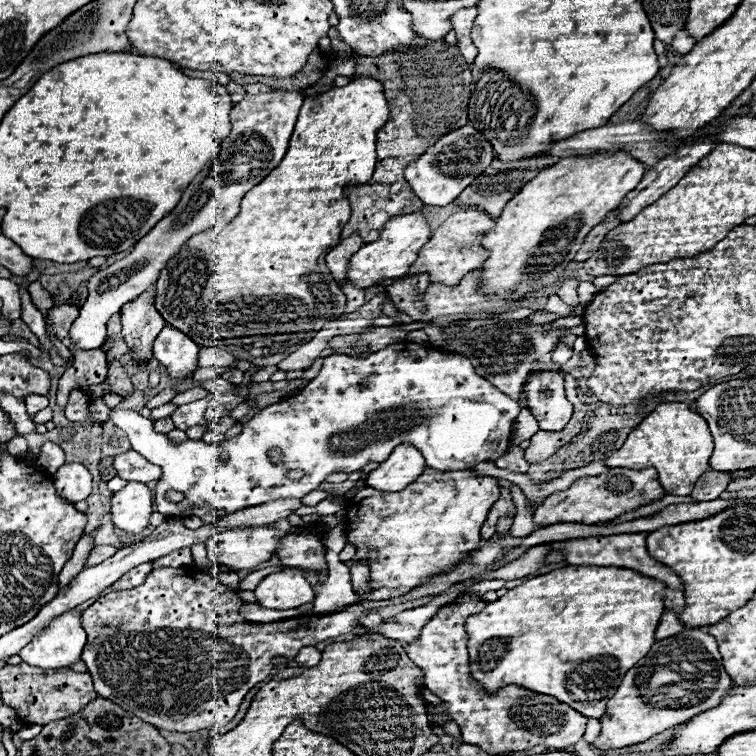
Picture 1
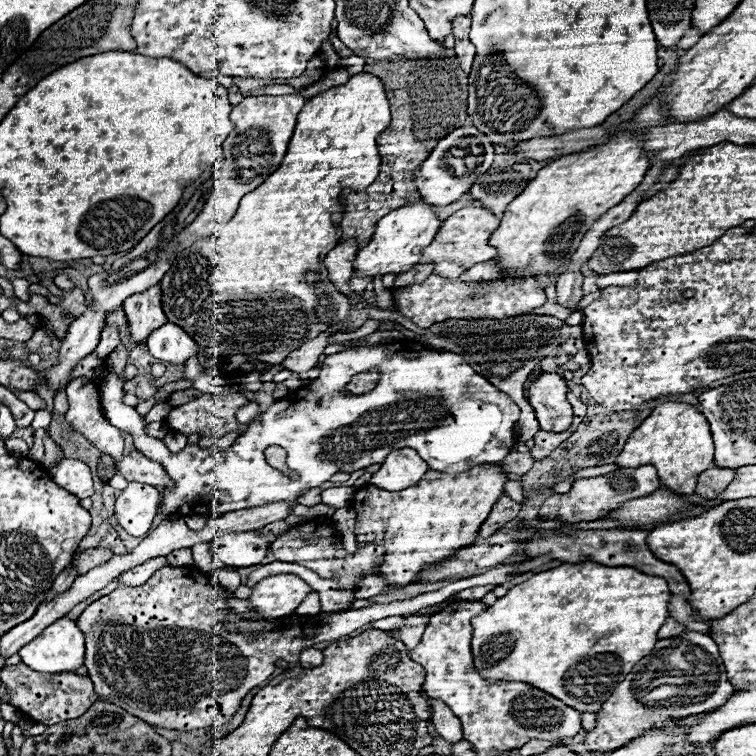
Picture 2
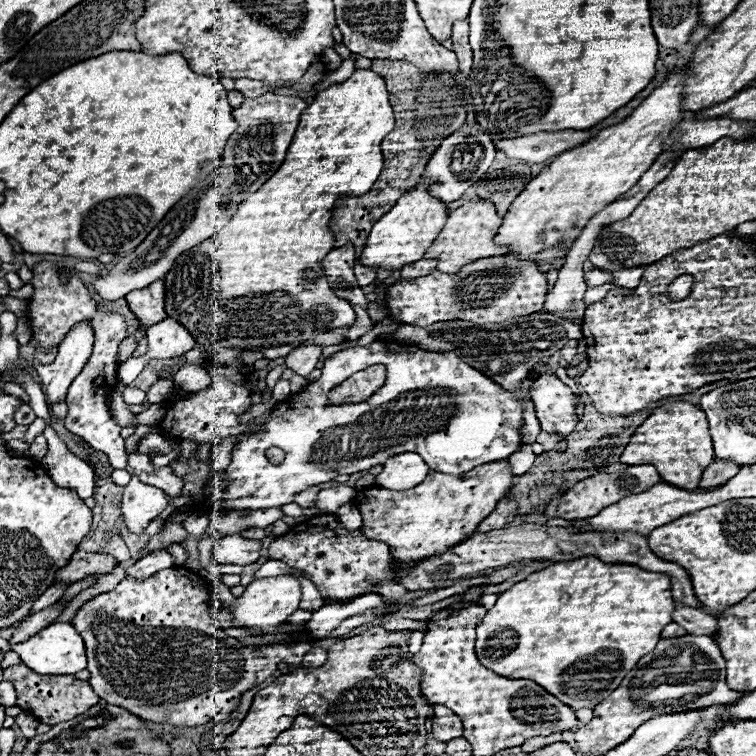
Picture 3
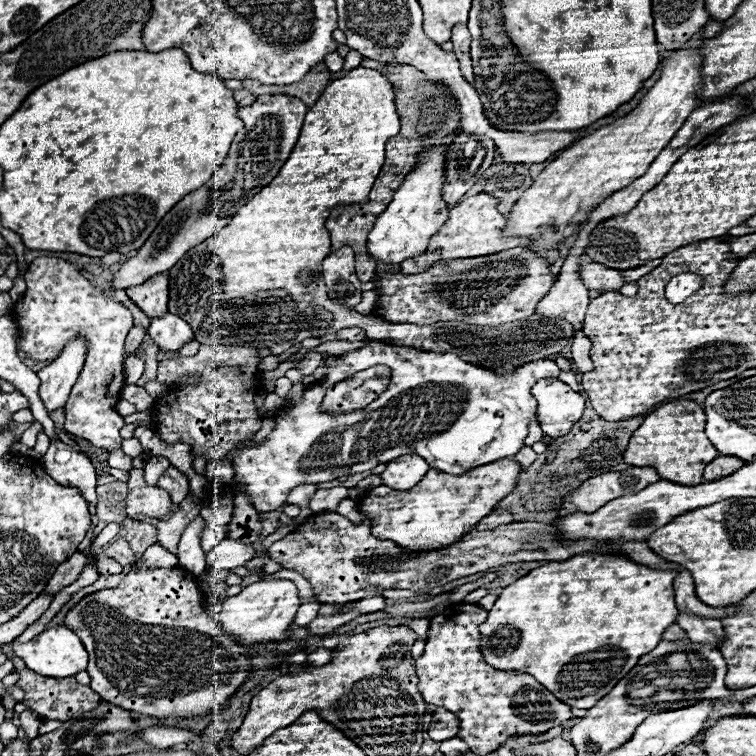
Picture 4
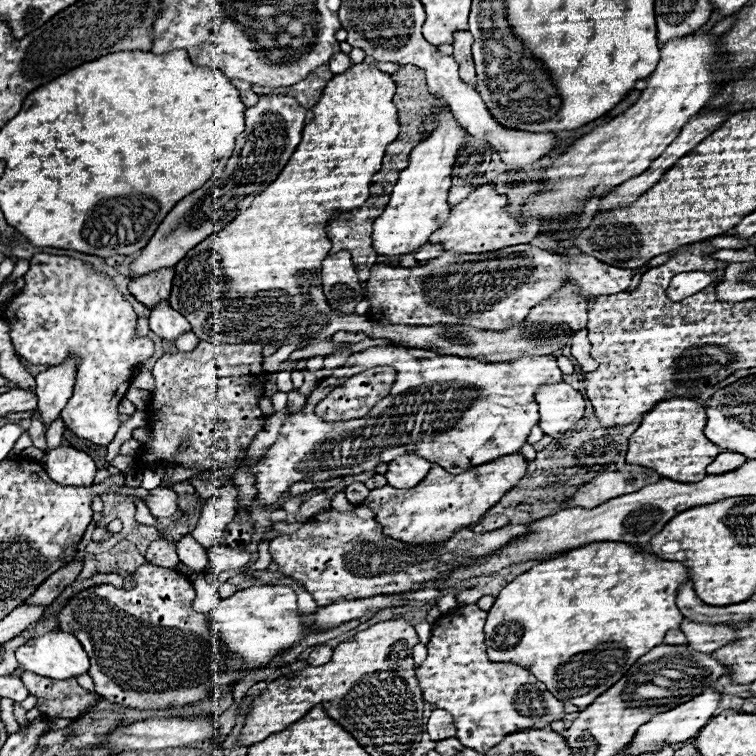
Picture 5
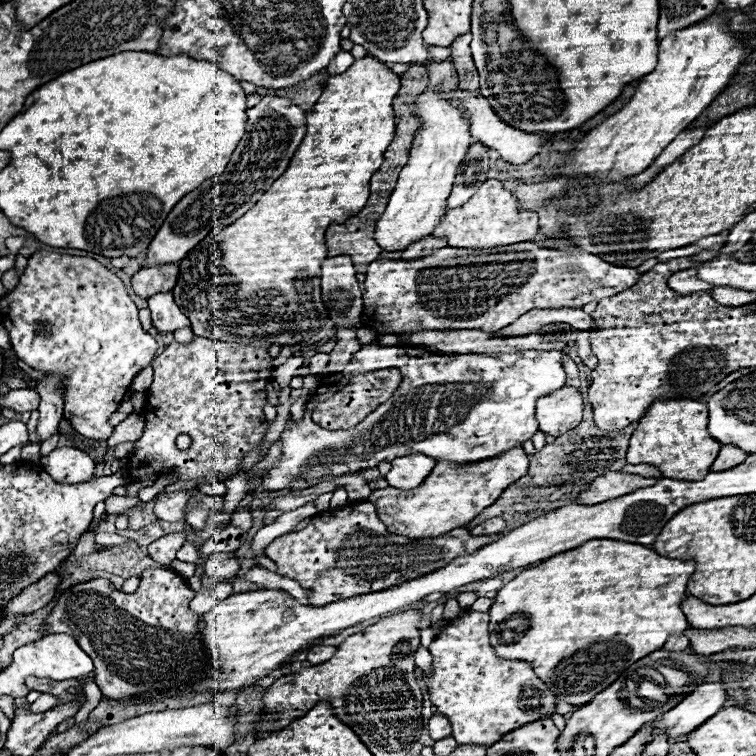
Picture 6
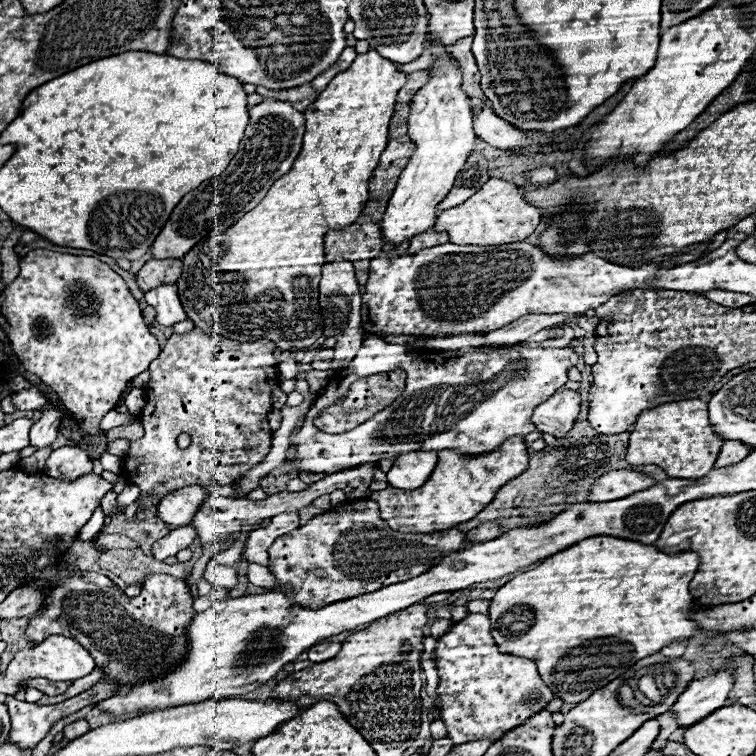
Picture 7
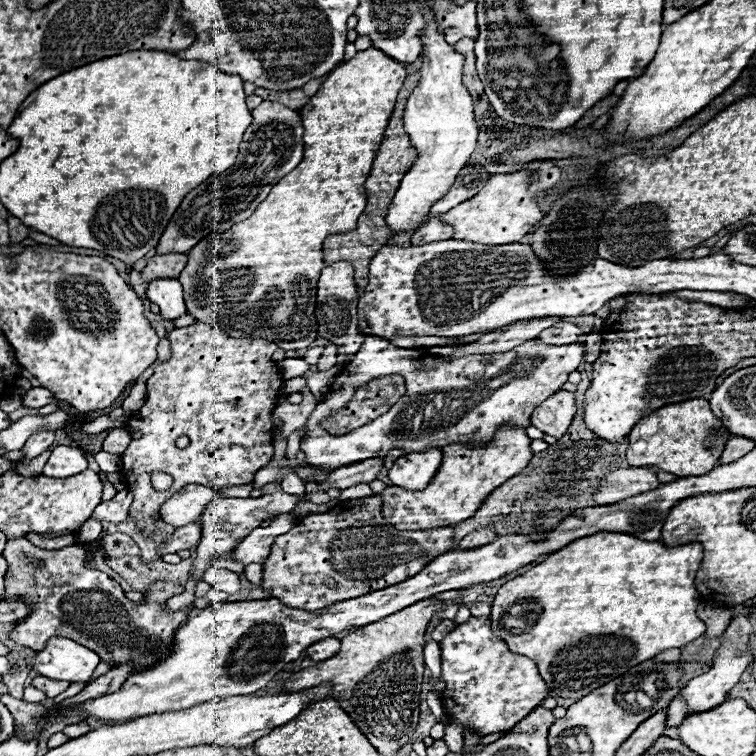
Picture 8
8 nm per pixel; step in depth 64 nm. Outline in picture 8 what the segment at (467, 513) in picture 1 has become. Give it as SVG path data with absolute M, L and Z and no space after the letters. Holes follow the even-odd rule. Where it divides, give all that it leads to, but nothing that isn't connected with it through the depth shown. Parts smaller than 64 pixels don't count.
M500 426L492 442L480 444L478 448L472 448L462 442L444 446L442 466L428 488L408 492L404 488L388 486L384 492L380 492L384 498L382 506L384 518L398 530L430 530L436 526L454 526L470 518L496 486L520 474L528 466L532 458L530 442L532 440L528 438L524 428Z

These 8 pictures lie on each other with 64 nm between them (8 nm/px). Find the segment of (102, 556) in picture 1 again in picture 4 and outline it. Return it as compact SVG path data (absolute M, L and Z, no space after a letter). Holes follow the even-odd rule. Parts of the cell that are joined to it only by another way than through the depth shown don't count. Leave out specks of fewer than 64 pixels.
M82 552L72 554L72 558L68 558L68 562L64 562L64 564L58 566L58 570L56 570L54 576L50 578L50 582L46 584L46 588L44 588L42 594L54 596L54 594L58 594L62 588L66 588L66 586L70 586L72 582L76 582L76 578L80 576L80 572L82 572L82 568L86 566L86 562L88 562L88 560L86 560L86 554L82 554ZM96 560L96 566L98 566L98 572L100 574L122 574L122 566L118 562L112 562L112 560Z

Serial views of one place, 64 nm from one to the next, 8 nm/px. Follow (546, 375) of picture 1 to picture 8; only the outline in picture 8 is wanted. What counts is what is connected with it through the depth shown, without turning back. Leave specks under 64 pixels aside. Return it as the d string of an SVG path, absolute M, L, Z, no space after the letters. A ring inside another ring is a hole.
M558 390L556 394L552 394L552 398L544 400L540 406L534 408L530 422L538 430L554 438L560 438L568 430L574 414L576 414L574 394L568 390Z

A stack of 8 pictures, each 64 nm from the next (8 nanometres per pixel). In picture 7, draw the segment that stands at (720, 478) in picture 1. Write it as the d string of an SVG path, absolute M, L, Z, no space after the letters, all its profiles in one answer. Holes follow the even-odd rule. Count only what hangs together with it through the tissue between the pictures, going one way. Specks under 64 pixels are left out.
M726 440L720 450L720 456L716 460L716 466L730 466L732 462L740 462L740 458L750 454L750 450L752 448L742 444L740 440Z

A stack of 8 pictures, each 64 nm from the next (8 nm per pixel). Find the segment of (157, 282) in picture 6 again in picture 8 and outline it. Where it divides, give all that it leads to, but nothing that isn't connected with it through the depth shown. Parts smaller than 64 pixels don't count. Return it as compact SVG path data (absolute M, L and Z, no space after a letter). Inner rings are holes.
M174 252L156 254L148 262L148 266L142 270L142 280L150 282L150 278L160 278L160 276L172 278L172 276L178 276L186 268L186 262L188 262L186 254L174 254Z

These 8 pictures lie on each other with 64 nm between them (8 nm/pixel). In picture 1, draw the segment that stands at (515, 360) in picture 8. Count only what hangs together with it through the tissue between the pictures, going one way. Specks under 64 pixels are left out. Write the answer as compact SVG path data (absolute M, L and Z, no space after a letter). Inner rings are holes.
M398 342L366 358L354 358L346 354L332 354L324 358L320 374L314 380L310 380L306 388L302 388L298 394L278 404L262 408L258 414L254 414L254 418L250 418L244 424L238 436L234 436L224 444L207 444L202 440L190 439L172 444L166 438L166 434L154 432L152 420L126 408L112 408L108 420L128 434L132 450L144 454L144 458L162 468L162 478L154 490L156 510L164 516L180 516L180 518L198 516L208 524L216 522L216 518L224 514L264 504L268 500L302 498L310 490L318 488L332 472L350 474L362 470L370 462L384 462L388 454L404 442L414 444L426 458L428 466L440 472L468 470L480 462L496 462L510 448L512 424L518 414L520 414L518 402L496 390L496 386L492 386L482 376L478 376L468 358L454 352L440 352L416 342ZM270 448L282 450L282 466L274 466L268 460ZM223 453L228 454L228 458L222 458ZM215 459L224 464L216 466ZM288 468L300 468L304 470L304 476L300 480L288 480L286 478ZM170 490L182 492L184 500L180 502L166 500L166 492Z

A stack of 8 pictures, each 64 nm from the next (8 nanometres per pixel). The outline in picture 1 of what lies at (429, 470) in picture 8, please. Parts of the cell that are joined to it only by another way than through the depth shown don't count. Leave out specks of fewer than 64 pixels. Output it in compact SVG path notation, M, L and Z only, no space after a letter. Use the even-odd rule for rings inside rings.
M396 446L396 450L376 470L368 474L368 486L382 492L400 492L412 484L426 468L422 454L414 446Z

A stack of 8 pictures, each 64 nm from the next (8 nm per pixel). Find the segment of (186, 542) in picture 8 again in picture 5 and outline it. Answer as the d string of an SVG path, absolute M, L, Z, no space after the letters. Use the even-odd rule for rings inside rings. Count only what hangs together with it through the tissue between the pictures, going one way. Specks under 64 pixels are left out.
M154 540L148 550L146 550L146 558L162 568L176 568L178 564L178 556L176 556L176 542L170 540Z

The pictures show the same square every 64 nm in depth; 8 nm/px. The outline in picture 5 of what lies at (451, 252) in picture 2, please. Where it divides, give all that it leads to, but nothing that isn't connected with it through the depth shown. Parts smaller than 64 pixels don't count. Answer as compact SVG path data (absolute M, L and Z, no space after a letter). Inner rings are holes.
M494 184L478 186L460 206L454 206L450 210L450 218L430 236L430 242L444 244L446 250L454 250L460 254L472 254L472 252L494 252L506 246L516 244L530 244L538 236L540 222L536 218L526 218L524 222L518 222L508 210L508 198L504 194L496 192Z

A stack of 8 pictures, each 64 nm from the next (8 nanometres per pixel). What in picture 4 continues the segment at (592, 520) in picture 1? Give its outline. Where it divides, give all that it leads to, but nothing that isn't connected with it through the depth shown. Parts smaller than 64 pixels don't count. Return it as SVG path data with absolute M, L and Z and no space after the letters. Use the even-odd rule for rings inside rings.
M632 466L622 472L604 472L600 476L584 480L574 492L570 492L560 506L560 516L572 514L574 510L596 512L606 502L626 494L634 494L644 486L654 484L656 480L660 480L660 476L650 466Z

